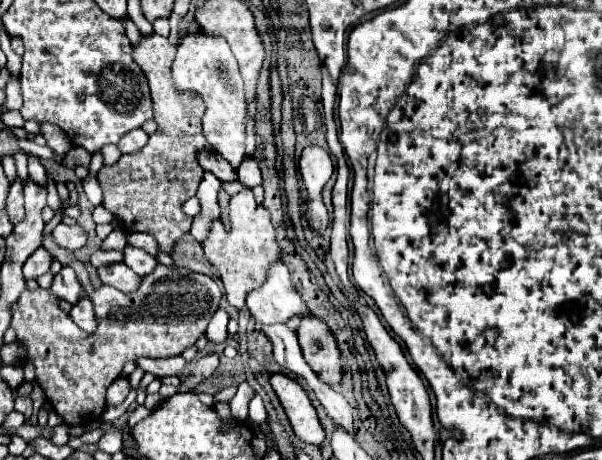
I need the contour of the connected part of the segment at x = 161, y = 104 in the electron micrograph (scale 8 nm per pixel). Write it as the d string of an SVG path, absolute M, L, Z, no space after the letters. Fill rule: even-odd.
M156 33L140 35L140 43L132 45L132 59L140 65L150 85L158 129L140 151L122 155L118 163L104 165L98 171L98 181L104 191L102 205L116 217L124 219L126 233L150 233L166 253L170 253L172 245L190 231L192 217L184 215L180 207L186 199L196 195L204 173L198 165L196 151L206 145L202 135L202 115L206 111L204 101L194 93L178 93L170 81L174 53L176 47Z

